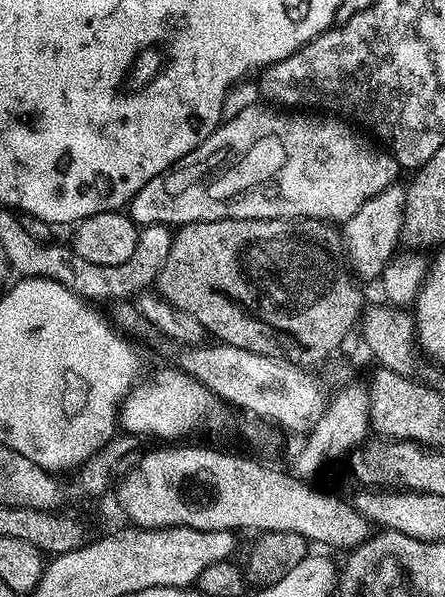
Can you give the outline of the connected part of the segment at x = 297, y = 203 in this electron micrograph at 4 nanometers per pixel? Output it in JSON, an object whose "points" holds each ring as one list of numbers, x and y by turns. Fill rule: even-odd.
{"points":[[268,104,249,105,246,109,241,109,233,118,222,120,217,126,217,130,208,137,198,149,192,149,187,155,183,155,170,169,160,173,155,179,148,181,143,188,133,196,133,200,127,206,129,218,138,227,146,225,168,225,170,227,180,227,199,223,200,221,218,221,219,219,275,219,284,217,292,219,294,217,314,217,317,221,328,221,330,223,343,223,367,203,379,191,383,191,389,185,398,180,399,166,392,153,382,151,376,144,368,145,364,141,366,138,360,132,354,131,346,122,332,115,310,115,305,111,282,111,277,107,270,107]]}

